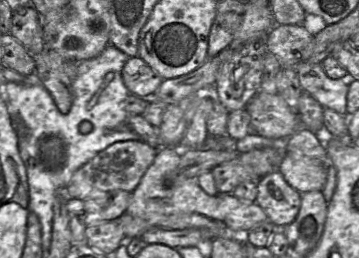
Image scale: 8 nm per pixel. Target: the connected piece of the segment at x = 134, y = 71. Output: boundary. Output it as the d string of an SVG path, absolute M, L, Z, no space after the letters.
M139 56L131 57L125 63L122 79L130 94L141 98L152 98L163 80Z

